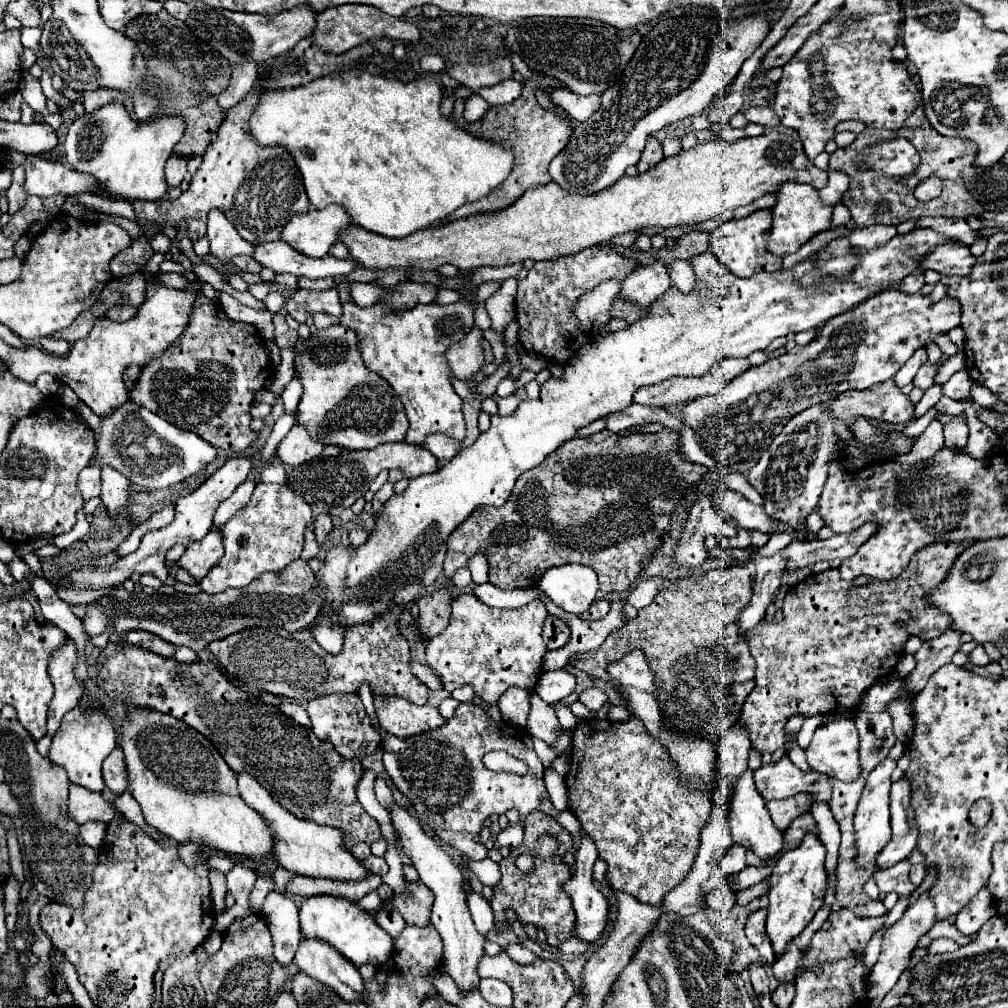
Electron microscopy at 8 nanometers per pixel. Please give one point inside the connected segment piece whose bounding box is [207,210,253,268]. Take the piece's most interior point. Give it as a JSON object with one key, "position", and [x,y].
{"position":[225,241]}

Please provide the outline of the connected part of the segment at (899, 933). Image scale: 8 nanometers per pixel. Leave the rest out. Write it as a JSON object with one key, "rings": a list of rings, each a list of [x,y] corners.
{"rings":[[[925,892],[925,894],[921,894],[921,896],[907,908],[907,912],[885,932],[879,960],[877,960],[877,964],[873,966],[873,972],[871,972],[871,976],[869,976],[867,994],[869,994],[869,998],[871,998],[871,1000],[869,1000],[871,1006],[877,1006],[877,1004],[881,1002],[881,998],[885,998],[885,994],[897,984],[899,976],[903,974],[903,970],[905,970],[907,964],[909,964],[911,952],[915,950],[919,938],[925,936],[925,934],[933,928],[935,922],[937,922],[937,918],[935,918],[935,904],[933,904],[929,892]]]}

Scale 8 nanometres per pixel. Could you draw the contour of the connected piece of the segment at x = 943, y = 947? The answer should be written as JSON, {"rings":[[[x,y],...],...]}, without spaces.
{"rings":[[[939,938],[939,940],[933,940],[931,946],[927,948],[929,954],[945,954],[945,952],[955,952],[959,948],[957,942],[953,940],[947,940],[947,938]]]}

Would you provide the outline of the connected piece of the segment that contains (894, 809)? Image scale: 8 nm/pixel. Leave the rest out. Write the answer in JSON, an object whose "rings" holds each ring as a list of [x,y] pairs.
{"rings":[[[903,776],[891,786],[891,828],[893,838],[877,856],[877,864],[881,870],[891,868],[899,860],[907,858],[919,840],[919,828],[913,822],[915,810],[911,808],[911,784]]]}

